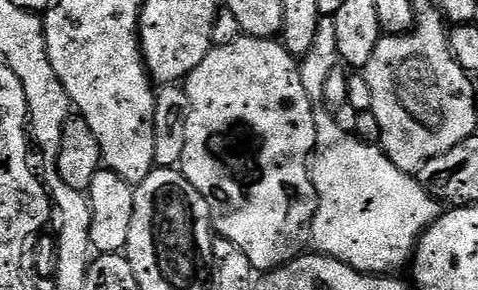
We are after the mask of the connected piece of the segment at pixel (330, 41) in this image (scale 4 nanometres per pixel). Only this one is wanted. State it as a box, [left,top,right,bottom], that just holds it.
[299,16,443,274]

